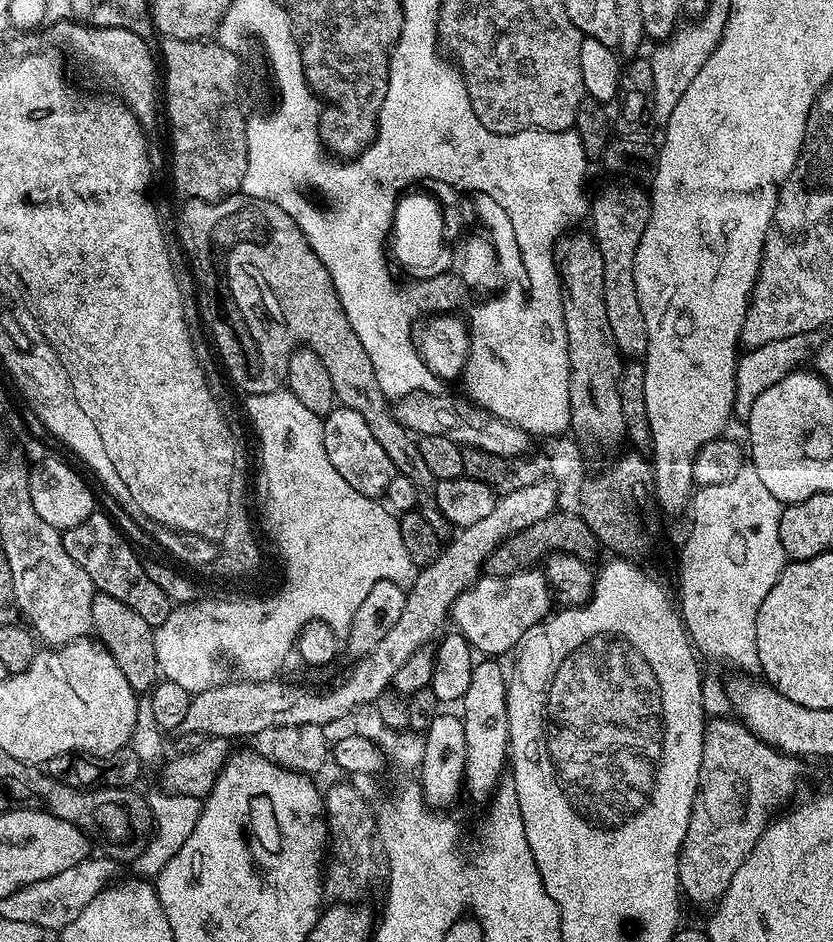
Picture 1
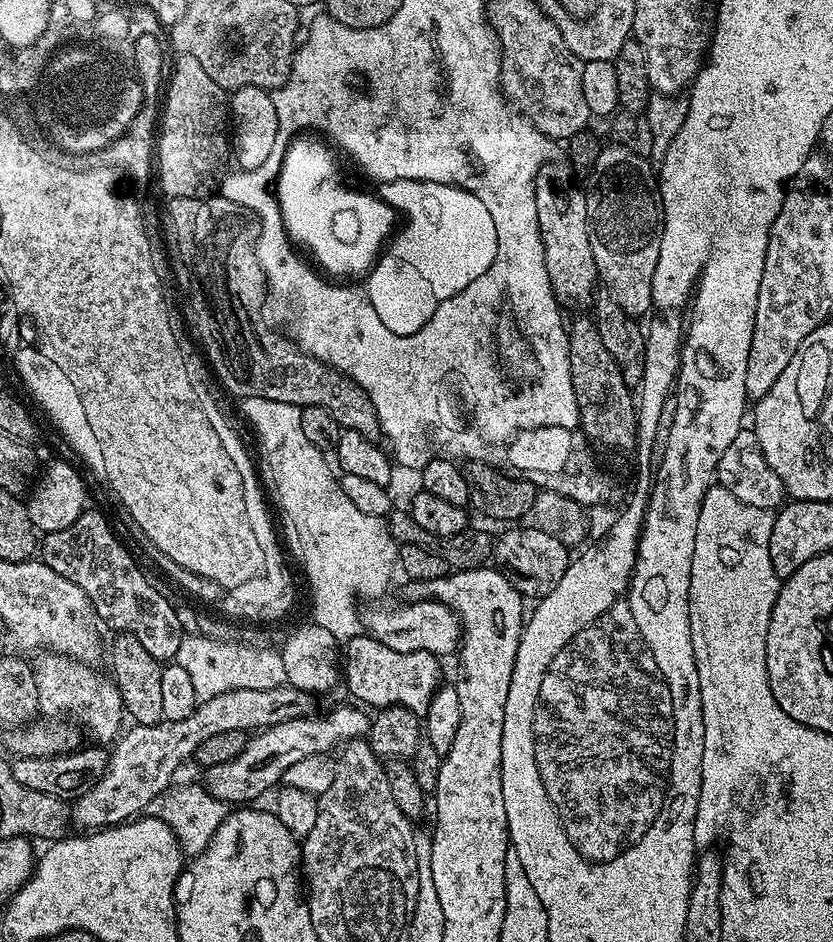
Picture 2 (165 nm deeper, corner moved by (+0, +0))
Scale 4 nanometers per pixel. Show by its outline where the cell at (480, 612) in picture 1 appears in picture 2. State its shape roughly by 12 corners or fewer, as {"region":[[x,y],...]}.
{"region":[[438,600],[365,611],[367,635],[399,652],[441,658],[462,621]]}

